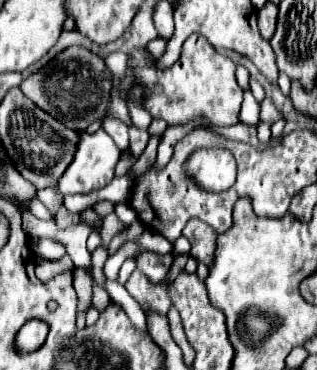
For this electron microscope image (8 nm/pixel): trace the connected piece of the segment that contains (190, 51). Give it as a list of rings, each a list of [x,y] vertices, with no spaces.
[[[191,35],[183,43],[181,57],[165,69],[157,67],[155,57],[147,49],[135,49],[129,53],[127,59],[127,73],[119,83],[119,93],[125,103],[131,101],[131,89],[135,85],[143,87],[143,109],[149,111],[153,119],[167,121],[169,127],[197,123],[201,127],[231,127],[239,123],[239,101],[241,101],[241,87],[235,79],[235,63],[219,55],[205,37]]]

